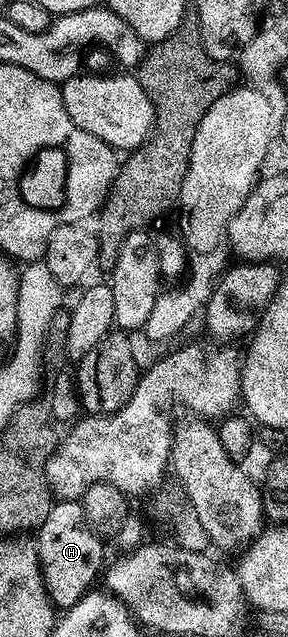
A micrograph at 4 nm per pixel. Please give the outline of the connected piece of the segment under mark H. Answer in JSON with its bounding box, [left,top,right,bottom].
[35,500,105,610]

